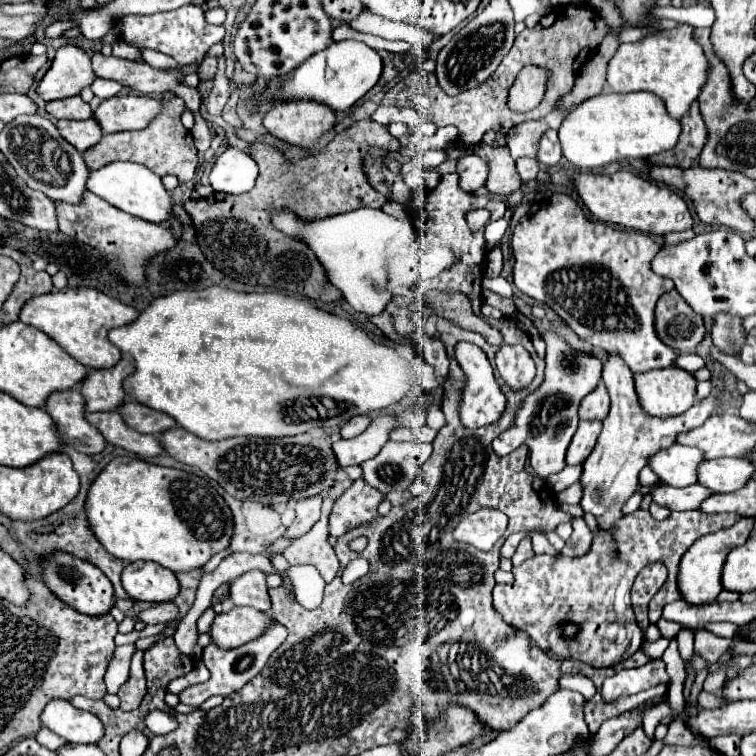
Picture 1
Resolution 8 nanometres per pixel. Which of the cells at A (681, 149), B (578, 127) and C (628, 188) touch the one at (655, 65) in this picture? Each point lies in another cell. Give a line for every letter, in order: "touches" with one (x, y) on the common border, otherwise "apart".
A: touches (688, 108)
B: touches (647, 91)
C: apart

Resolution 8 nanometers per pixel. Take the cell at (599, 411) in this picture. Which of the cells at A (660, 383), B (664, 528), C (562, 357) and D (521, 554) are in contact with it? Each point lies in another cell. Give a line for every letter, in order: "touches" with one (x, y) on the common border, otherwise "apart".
A: apart
B: apart
C: touches (582, 398)
D: apart

